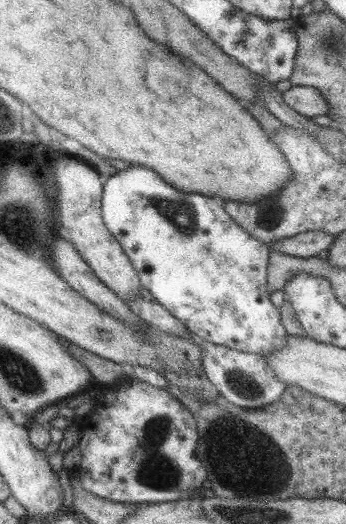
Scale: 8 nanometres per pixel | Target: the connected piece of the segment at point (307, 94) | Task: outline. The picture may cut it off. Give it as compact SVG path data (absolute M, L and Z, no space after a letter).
M290 86L281 97L296 113L306 117L326 114L326 100L317 89L308 86Z

